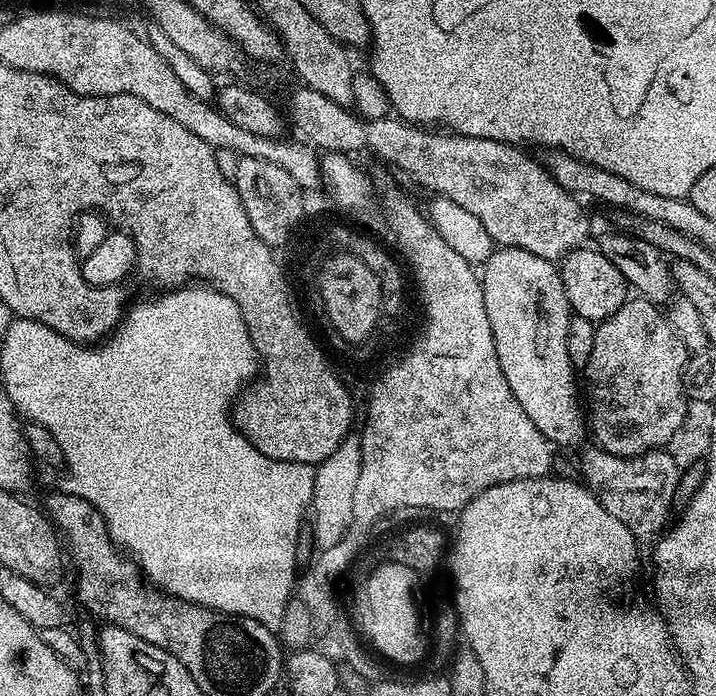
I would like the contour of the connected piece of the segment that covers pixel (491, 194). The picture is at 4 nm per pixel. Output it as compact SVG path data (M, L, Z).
M392 114L367 123L369 153L401 168L426 191L462 206L466 214L474 214L490 234L493 245L530 250L538 258L559 262L587 241L588 216L581 201L558 186L547 167L527 156L523 147L429 130Z

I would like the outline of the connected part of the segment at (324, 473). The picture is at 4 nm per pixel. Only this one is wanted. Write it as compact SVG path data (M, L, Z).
M349 434L344 441L321 464L315 465L314 494L310 505L312 536L316 539L317 549L323 550L342 542L352 525L354 514L354 490L358 490L358 478L362 474L362 446L359 435Z

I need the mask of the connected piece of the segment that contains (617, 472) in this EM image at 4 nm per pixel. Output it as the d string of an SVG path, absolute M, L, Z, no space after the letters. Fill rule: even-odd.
M599 446L591 447L583 449L584 461L580 464L588 491L595 494L598 502L602 502L602 506L606 506L641 545L648 546L659 540L670 524L668 515L676 504L682 464L668 450L644 452L641 456L615 456Z

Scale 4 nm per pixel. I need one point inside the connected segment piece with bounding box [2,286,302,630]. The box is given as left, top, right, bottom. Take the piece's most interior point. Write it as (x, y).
(144, 421)

